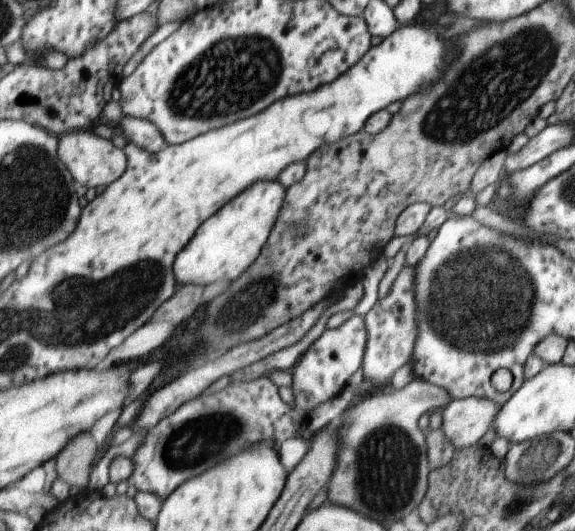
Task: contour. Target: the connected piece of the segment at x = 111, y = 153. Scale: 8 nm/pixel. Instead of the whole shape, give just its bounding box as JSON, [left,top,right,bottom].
[60,129,130,189]

